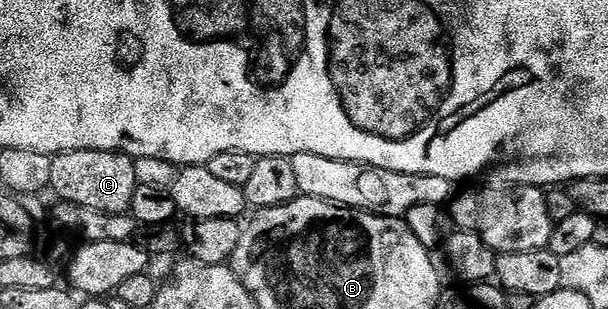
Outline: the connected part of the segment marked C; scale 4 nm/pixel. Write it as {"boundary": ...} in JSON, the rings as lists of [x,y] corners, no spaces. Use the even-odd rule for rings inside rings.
{"boundary":[[[75,150],[60,152],[53,157],[49,188],[57,191],[56,199],[78,204],[91,210],[109,213],[128,213],[133,207],[133,195],[137,189],[134,157],[123,152],[103,150]]]}

